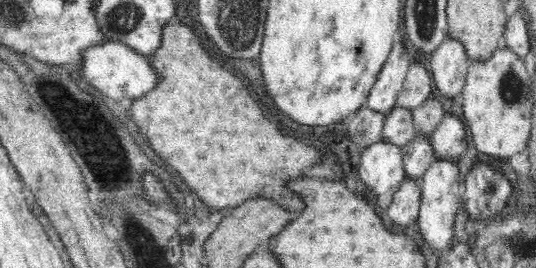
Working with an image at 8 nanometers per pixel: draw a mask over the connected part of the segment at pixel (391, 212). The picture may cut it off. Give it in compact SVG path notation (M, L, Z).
M405 176L394 192L388 207L388 216L394 224L400 224L400 228L410 224L418 218L420 202L422 200L421 180Z

